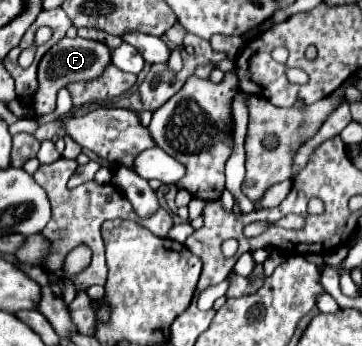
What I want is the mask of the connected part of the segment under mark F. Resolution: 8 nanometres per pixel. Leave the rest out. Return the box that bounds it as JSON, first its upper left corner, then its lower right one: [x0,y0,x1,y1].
[33,37,111,117]

